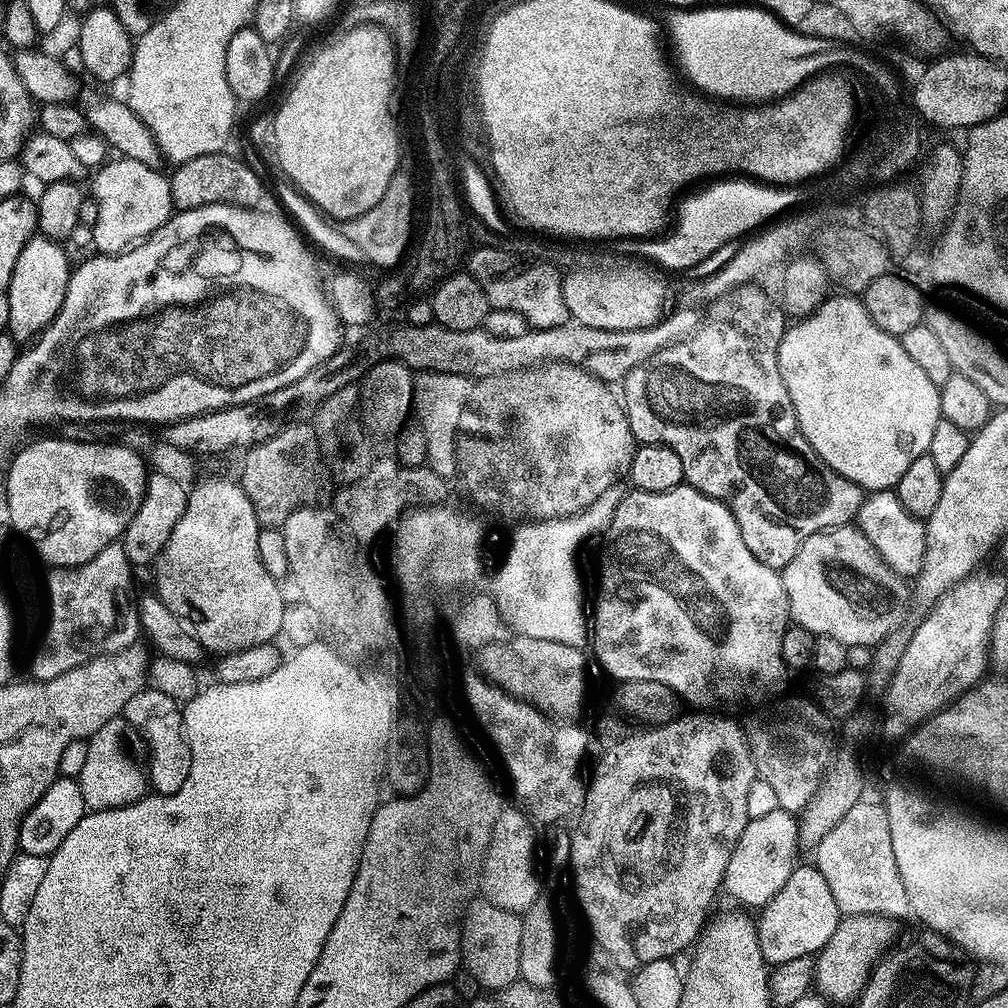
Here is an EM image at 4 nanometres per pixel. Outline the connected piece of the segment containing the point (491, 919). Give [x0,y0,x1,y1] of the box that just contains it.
[460,898,523,990]

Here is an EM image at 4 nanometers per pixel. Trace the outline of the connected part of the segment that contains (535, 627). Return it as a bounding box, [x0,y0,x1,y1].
[494,483,626,648]

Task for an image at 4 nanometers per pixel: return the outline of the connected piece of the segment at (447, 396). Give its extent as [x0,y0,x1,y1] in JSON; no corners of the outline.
[414,372,470,478]

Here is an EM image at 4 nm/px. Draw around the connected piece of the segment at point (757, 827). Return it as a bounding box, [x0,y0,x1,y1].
[723,808,802,909]

